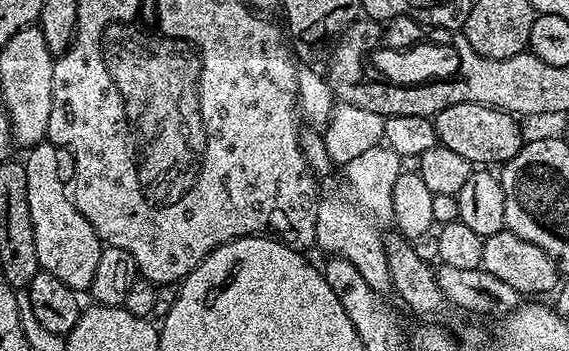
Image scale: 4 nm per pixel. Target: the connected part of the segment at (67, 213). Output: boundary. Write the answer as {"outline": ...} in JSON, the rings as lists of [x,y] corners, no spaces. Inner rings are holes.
{"outline":[[[45,142],[27,149],[25,156],[28,157],[23,157],[22,160],[26,170],[26,198],[30,202],[30,218],[34,222],[34,250],[38,250],[38,262],[43,271],[54,274],[58,282],[66,282],[66,286],[70,286],[76,293],[84,294],[91,289],[94,282],[94,270],[98,266],[102,241],[98,238],[94,226],[90,226],[90,222],[86,222],[86,218],[78,210],[69,189],[67,192],[60,181],[59,155],[61,156],[61,153],[55,144]]]}

